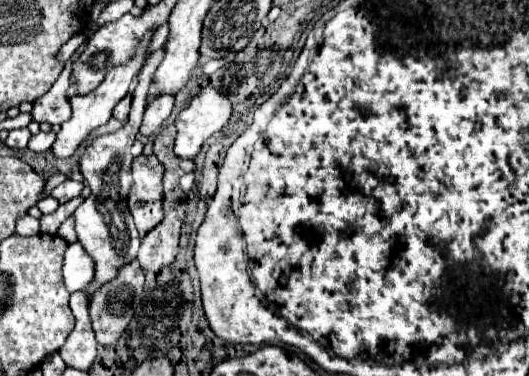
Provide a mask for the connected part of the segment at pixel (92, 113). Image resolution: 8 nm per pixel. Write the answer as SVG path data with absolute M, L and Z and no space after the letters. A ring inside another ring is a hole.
M152 33L142 39L142 45L138 47L136 57L130 59L126 65L114 67L114 69L106 75L106 79L100 83L100 87L96 87L96 91L92 91L92 93L88 93L88 95L74 95L74 97L70 99L72 117L70 117L66 123L62 123L62 129L60 129L60 133L58 133L58 137L56 137L54 145L52 145L54 157L58 157L58 159L68 159L68 157L78 149L78 145L80 145L96 127L108 123L108 119L112 117L114 105L128 93L128 85L130 85L132 77L140 71L140 67L142 67L142 63L144 63L144 53L146 53L146 49L148 49L150 37L152 37Z

